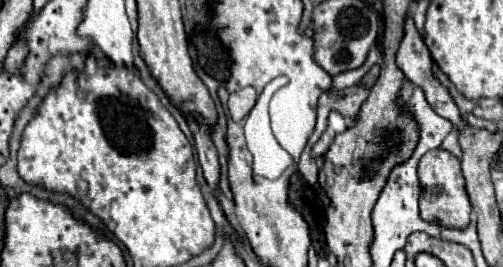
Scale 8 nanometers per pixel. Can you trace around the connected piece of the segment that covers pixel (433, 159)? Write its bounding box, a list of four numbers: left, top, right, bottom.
[419,148,471,228]

